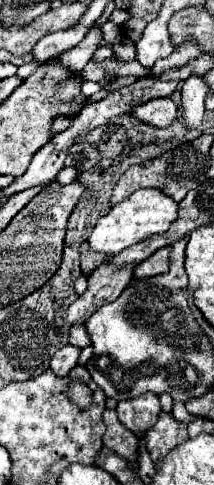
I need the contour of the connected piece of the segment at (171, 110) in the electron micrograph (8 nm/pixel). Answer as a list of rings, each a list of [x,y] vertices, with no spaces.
[[[155,98],[155,100],[149,100],[145,104],[139,104],[131,110],[131,114],[149,124],[149,126],[155,126],[155,128],[169,128],[177,116],[179,116],[179,110],[177,110],[177,104],[169,98]]]

